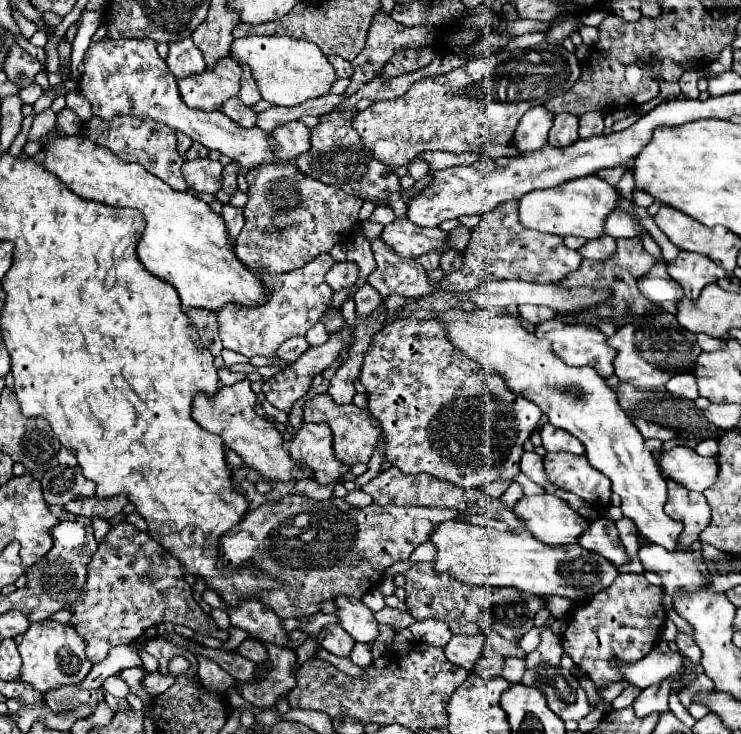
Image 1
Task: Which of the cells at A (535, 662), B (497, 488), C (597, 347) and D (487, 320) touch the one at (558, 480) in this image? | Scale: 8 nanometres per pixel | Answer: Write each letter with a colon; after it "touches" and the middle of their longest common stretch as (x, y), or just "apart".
A: apart
B: apart
C: apart
D: touches (599, 471)

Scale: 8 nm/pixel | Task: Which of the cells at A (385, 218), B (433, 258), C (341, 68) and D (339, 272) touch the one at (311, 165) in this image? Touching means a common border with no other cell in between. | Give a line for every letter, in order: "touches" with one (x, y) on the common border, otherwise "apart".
A: touches (389, 207)
B: apart
C: apart
D: apart

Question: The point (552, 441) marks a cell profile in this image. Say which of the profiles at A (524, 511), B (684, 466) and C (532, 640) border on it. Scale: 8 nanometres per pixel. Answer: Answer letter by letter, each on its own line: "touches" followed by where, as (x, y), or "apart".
A: apart
B: apart
C: apart

